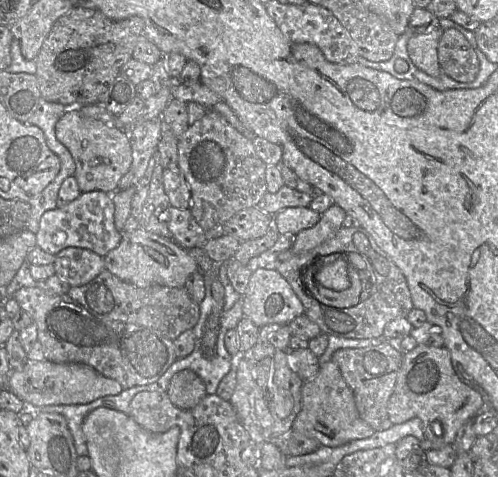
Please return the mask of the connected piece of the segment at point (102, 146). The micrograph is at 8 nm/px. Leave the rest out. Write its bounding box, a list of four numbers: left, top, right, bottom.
[55,110,132,194]

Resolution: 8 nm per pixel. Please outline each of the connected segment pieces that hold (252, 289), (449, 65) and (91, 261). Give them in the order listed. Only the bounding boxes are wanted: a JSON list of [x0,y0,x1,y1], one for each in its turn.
[[242,268,305,328],[437,28,480,83],[55,247,105,287]]

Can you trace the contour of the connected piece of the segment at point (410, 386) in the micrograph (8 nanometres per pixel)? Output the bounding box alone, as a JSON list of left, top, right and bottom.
[387,344,482,444]

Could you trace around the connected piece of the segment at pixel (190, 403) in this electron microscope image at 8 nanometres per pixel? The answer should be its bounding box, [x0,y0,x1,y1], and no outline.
[165,369,207,410]

